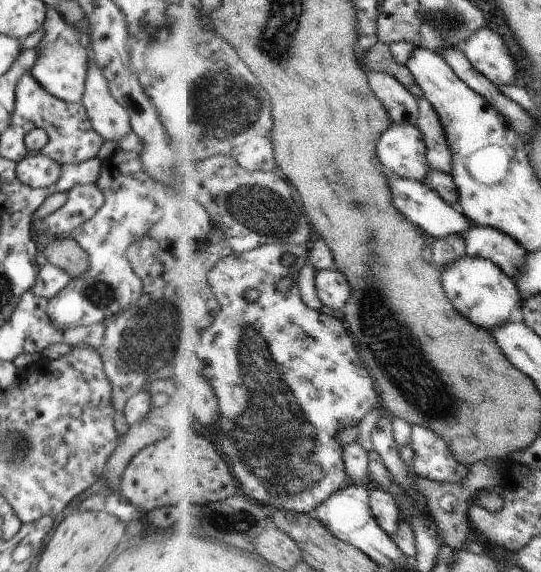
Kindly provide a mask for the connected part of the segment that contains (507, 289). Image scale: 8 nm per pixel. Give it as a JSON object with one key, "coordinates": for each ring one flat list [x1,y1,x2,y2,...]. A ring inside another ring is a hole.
{"coordinates":[[463,257,455,263,449,263,445,269,445,289,449,289,449,297,478,326,489,331,501,329,503,325,509,325,511,315,516,309,524,309,525,297,521,297,521,289,512,278,496,261,490,259]]}

